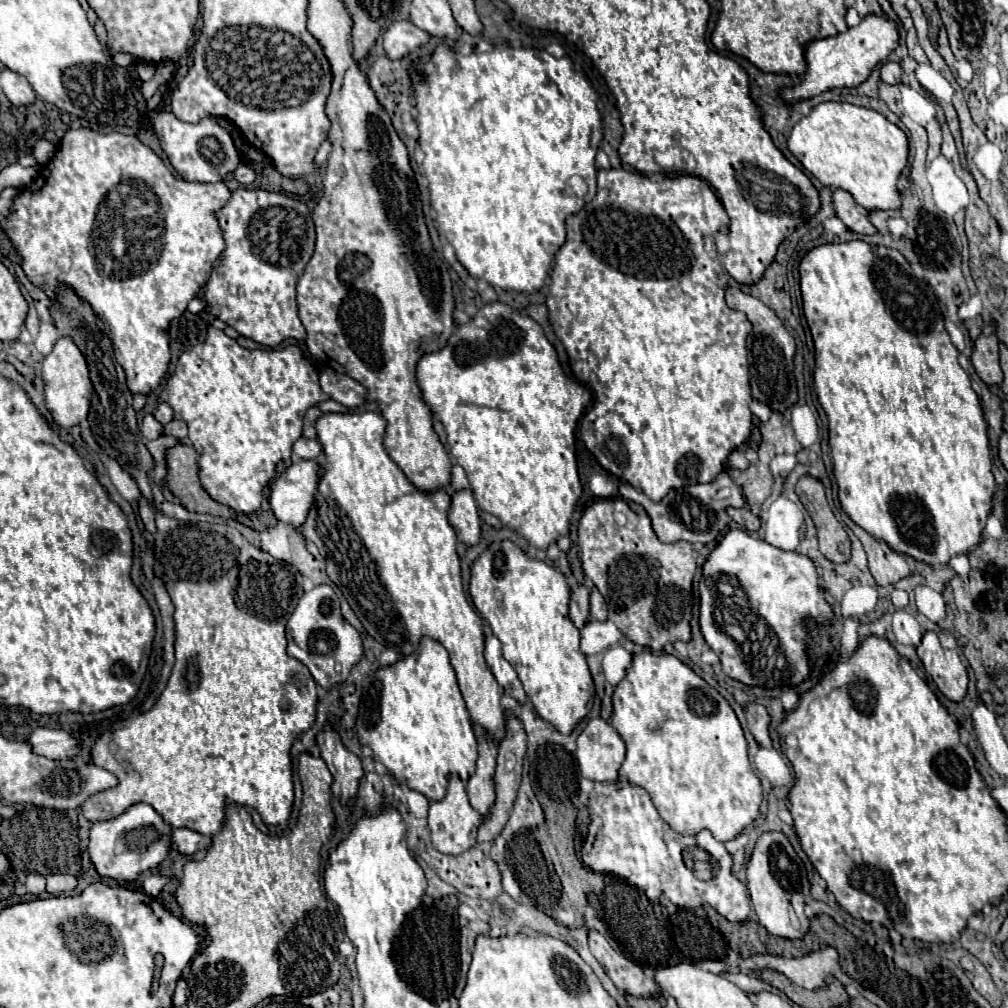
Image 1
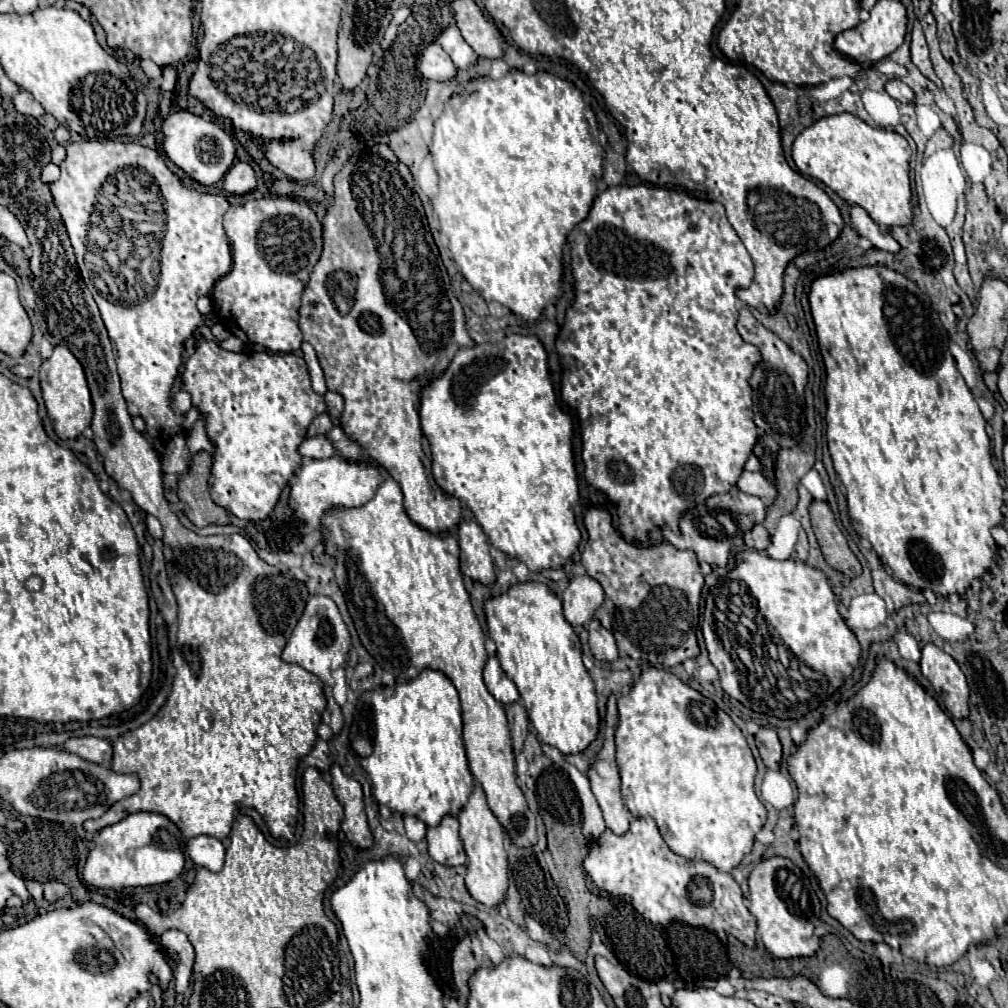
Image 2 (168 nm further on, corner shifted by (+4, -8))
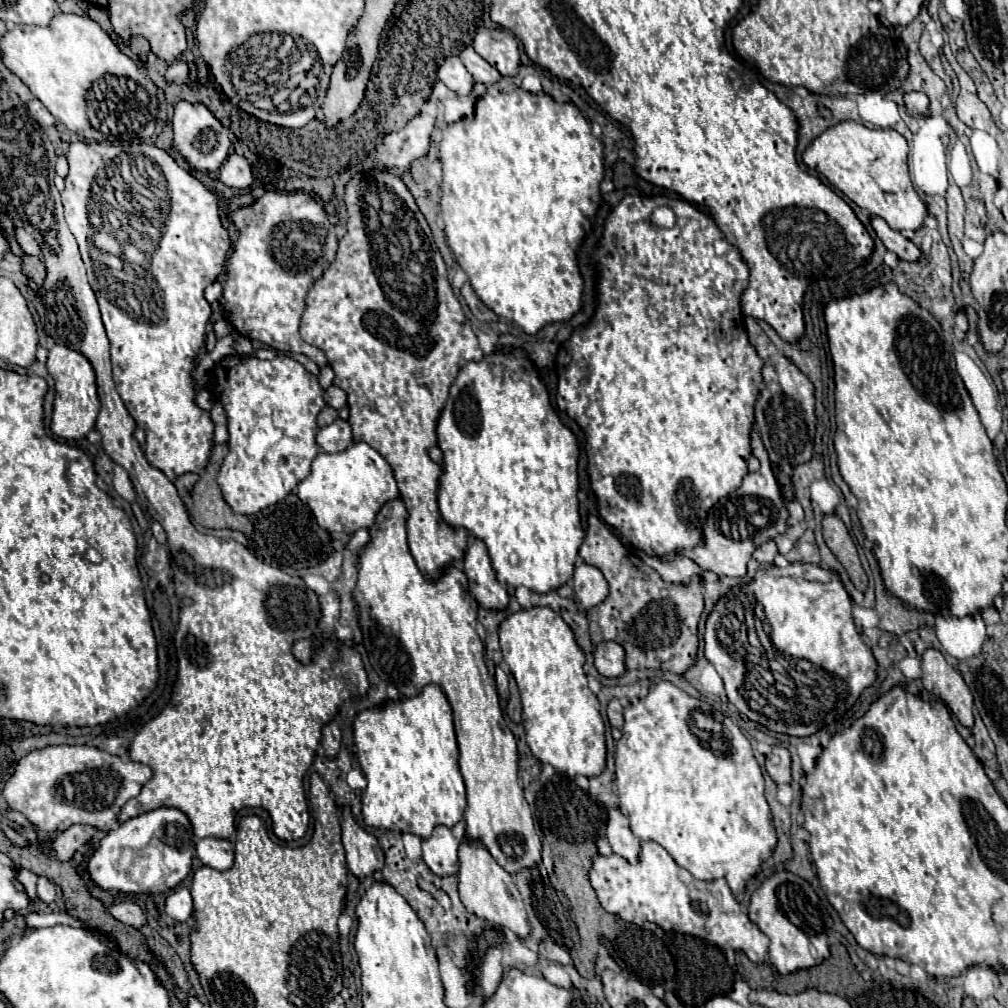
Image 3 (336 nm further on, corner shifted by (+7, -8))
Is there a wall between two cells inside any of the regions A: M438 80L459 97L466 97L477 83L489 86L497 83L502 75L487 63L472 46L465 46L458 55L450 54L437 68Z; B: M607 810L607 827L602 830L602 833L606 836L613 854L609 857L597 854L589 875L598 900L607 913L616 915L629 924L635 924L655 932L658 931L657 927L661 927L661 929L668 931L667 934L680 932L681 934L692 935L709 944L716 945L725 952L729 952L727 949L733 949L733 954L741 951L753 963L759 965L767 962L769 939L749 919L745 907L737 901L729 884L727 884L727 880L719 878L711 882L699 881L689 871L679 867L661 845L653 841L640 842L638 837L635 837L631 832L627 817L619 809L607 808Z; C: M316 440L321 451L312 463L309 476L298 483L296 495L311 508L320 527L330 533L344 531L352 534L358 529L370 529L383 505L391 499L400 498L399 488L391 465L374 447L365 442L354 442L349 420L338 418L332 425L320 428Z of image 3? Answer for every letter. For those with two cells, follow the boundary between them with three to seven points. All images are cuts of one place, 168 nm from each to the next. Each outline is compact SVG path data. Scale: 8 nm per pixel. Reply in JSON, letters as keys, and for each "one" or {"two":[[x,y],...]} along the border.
{"A":{"two":[[456,55],[460,58],[475,82]]},"B":{"two":[[641,842],[640,858],[636,863],[628,862],[620,855],[613,854]]},"C":{"two":[[354,443],[338,452],[321,451]]}}

